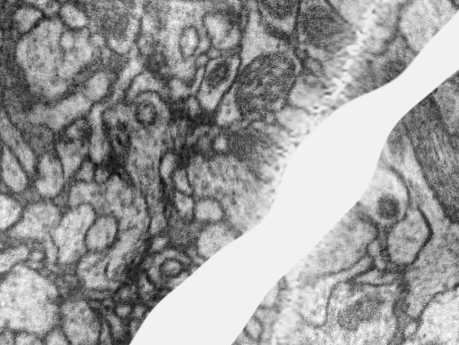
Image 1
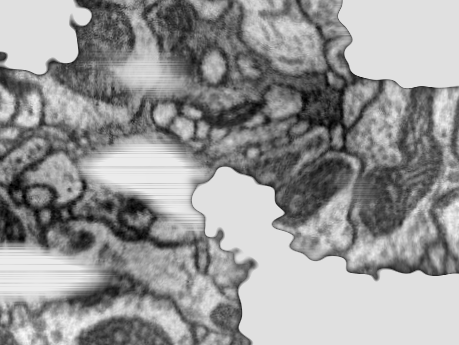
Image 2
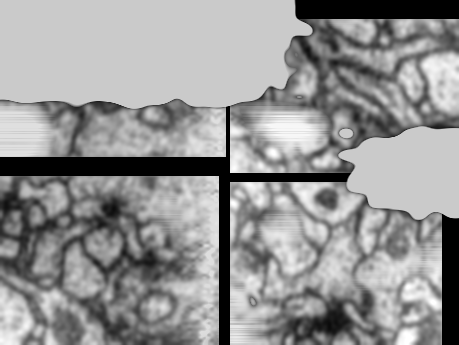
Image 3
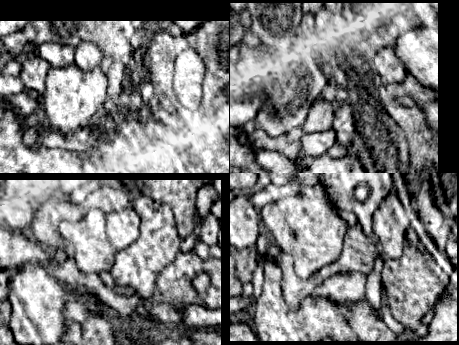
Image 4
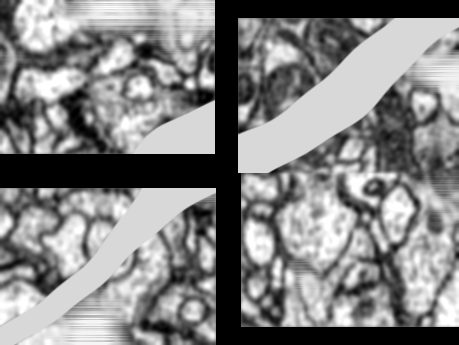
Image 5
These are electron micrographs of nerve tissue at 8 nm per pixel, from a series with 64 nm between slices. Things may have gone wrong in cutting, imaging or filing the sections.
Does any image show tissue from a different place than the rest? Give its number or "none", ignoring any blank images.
2

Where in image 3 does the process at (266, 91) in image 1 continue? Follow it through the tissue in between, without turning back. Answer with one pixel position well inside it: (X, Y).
(295, 81)

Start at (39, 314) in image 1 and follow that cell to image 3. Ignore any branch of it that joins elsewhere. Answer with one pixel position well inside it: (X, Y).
(8, 315)

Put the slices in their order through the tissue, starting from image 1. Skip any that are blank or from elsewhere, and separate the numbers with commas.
1, 5, 4, 3

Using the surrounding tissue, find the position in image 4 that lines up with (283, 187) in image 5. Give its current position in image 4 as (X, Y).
(267, 180)

